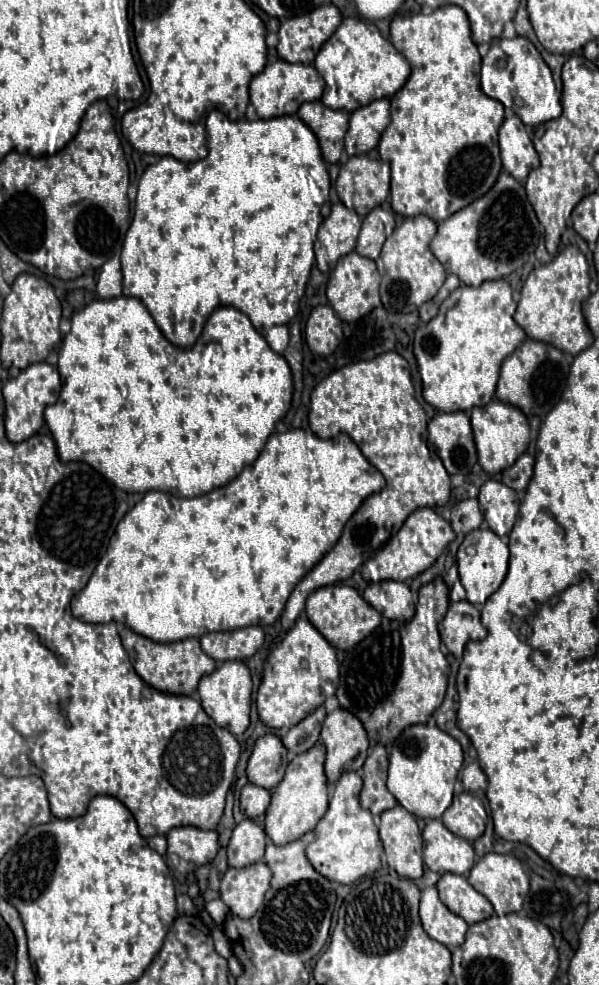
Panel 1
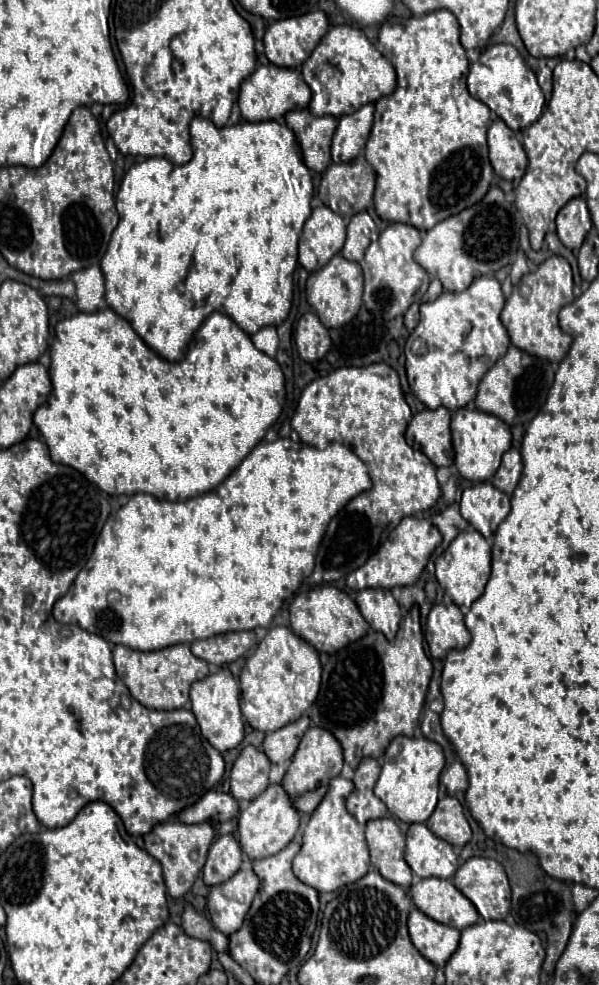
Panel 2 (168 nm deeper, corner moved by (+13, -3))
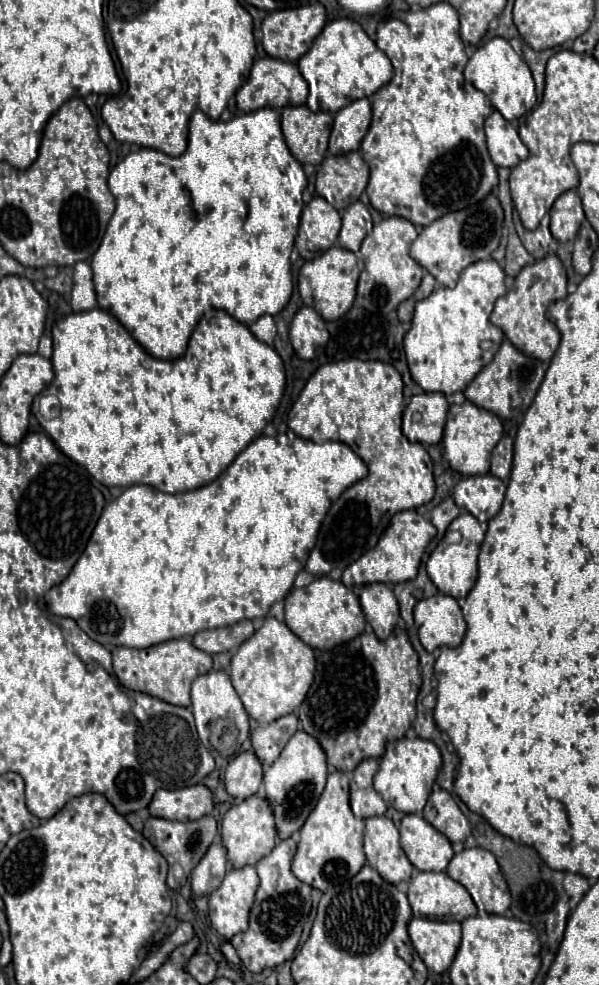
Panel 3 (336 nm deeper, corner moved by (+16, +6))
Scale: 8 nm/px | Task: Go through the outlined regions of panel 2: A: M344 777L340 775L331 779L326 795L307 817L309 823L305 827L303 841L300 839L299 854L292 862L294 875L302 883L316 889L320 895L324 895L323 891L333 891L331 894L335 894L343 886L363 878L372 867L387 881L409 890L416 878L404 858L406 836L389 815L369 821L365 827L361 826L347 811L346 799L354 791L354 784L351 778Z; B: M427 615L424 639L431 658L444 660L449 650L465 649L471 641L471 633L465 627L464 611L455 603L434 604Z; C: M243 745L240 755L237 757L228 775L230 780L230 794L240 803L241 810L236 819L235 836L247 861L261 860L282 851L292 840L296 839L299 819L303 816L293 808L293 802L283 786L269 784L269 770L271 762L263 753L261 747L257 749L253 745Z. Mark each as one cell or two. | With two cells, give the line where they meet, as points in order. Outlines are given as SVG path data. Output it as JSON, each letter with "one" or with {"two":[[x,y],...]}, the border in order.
{"A":{"two":[[365,827],[365,841],[369,851],[371,866]]},"B":"one","C":{"two":[[270,784],[257,796],[241,805]]}}

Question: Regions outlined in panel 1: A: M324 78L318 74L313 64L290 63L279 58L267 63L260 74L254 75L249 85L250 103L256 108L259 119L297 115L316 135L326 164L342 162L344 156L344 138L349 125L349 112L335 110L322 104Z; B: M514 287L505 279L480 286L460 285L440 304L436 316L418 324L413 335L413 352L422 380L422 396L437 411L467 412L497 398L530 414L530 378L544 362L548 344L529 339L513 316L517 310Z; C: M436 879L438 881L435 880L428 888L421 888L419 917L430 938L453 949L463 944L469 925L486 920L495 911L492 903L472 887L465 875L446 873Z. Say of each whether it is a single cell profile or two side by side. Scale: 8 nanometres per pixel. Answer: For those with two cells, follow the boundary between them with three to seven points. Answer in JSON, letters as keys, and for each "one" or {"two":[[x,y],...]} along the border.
{"A":{"two":[[320,99],[304,101],[299,106],[297,114]]},"B":{"two":[[527,337],[501,362],[494,392],[496,397]]},"C":{"two":[[434,883],[438,897],[442,902],[469,924]]}}

